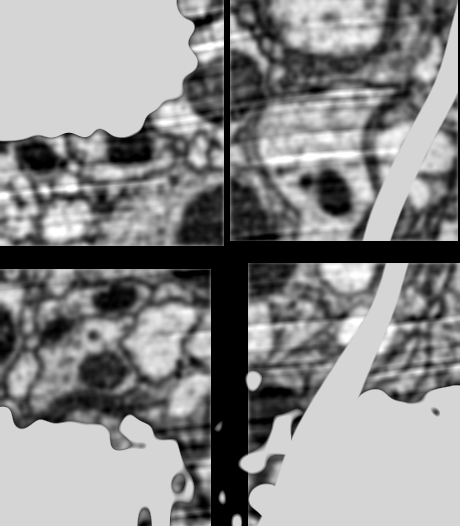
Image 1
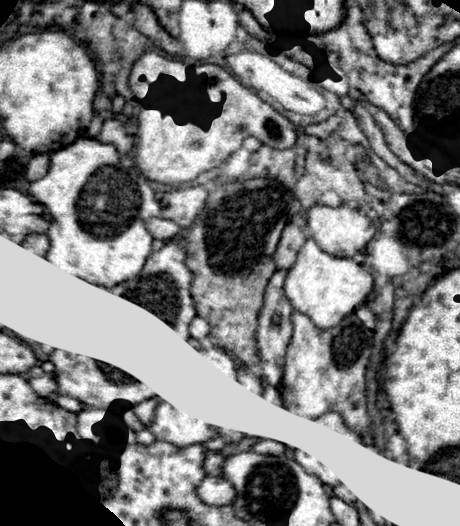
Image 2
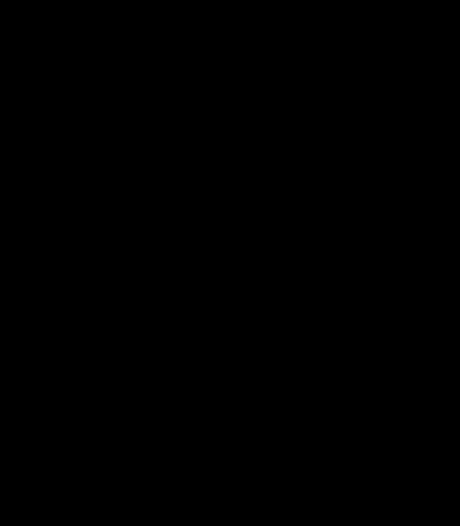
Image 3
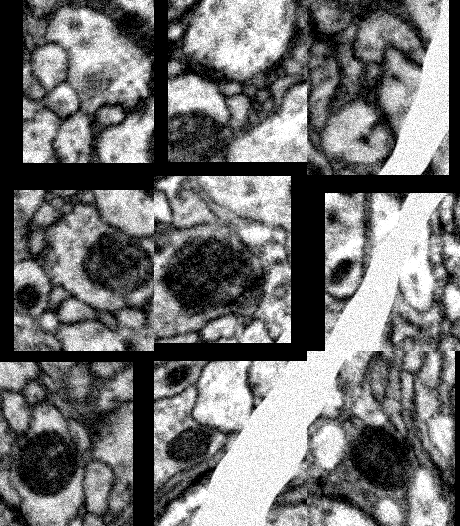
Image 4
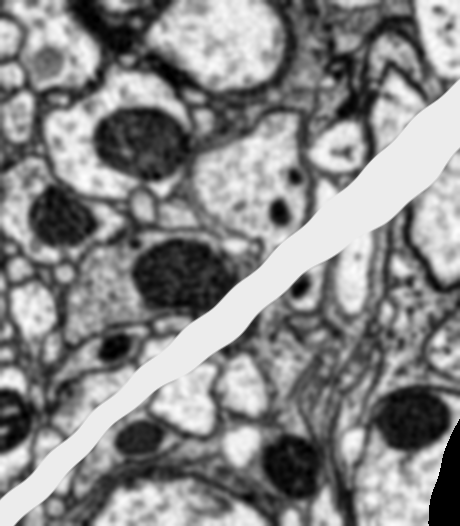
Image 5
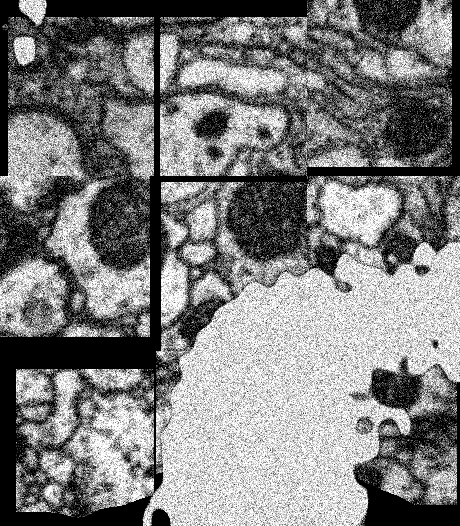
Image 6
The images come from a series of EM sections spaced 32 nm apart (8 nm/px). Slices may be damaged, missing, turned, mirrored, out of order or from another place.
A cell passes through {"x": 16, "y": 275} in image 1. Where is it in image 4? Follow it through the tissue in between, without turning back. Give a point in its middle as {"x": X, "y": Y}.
{"x": 36, "y": 392}

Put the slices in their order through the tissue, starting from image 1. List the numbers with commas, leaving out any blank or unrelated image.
1, 6, 5, 4, 2

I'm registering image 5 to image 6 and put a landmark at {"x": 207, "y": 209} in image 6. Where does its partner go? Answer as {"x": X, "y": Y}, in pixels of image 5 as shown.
{"x": 188, "y": 219}

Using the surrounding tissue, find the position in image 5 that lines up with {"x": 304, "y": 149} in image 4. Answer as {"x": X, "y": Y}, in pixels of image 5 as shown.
{"x": 266, "y": 170}

